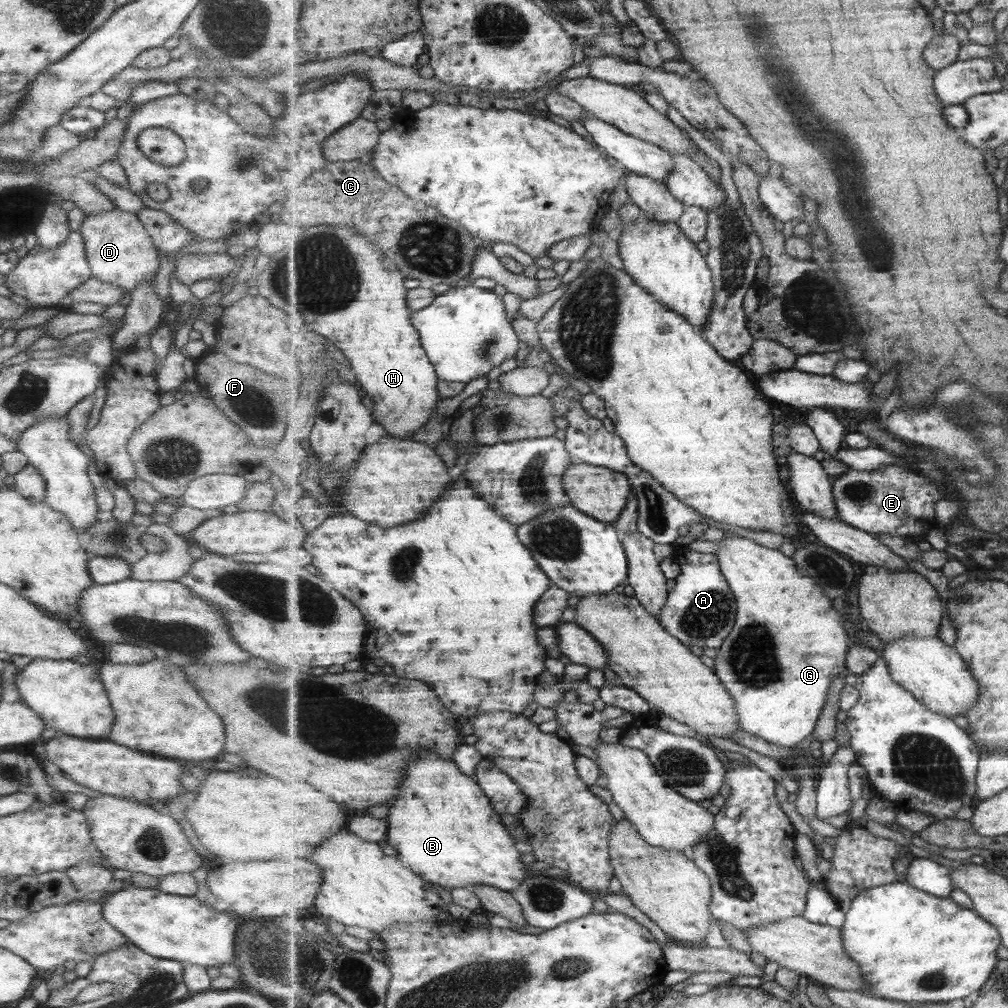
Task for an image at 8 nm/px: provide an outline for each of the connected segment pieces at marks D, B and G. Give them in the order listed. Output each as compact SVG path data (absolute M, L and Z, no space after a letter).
M116 208L107 212L88 214L77 230L81 234L90 277L131 292L138 284L153 280L158 271L160 256L135 214Z
M420 750L418 754L412 756L410 764L406 766L408 770L404 772L404 782L400 786L400 794L396 798L396 802L393 802L393 806L388 807L388 814L386 821L388 822L388 833L386 836L385 844L393 847L398 852L398 859L404 861L409 868L413 869L419 876L424 877L425 880L432 882L436 886L452 890L455 888L467 888L474 886L474 884L488 884L495 888L505 890L505 892L515 892L520 886L531 876L529 867L527 864L521 862L521 852L519 848L515 846L516 838L512 835L512 832L507 830L507 826L501 822L501 813L497 812L493 808L492 800L484 793L481 785L472 777L467 777L452 760L447 760L430 750Z
M740 536L723 537L715 542L720 543L720 548L714 555L718 556L721 572L739 602L739 618L714 658L714 671L733 695L742 730L773 744L796 749L813 734L827 705L830 686L848 670L850 642L843 611L835 610L825 590L805 569L797 566L793 557Z

